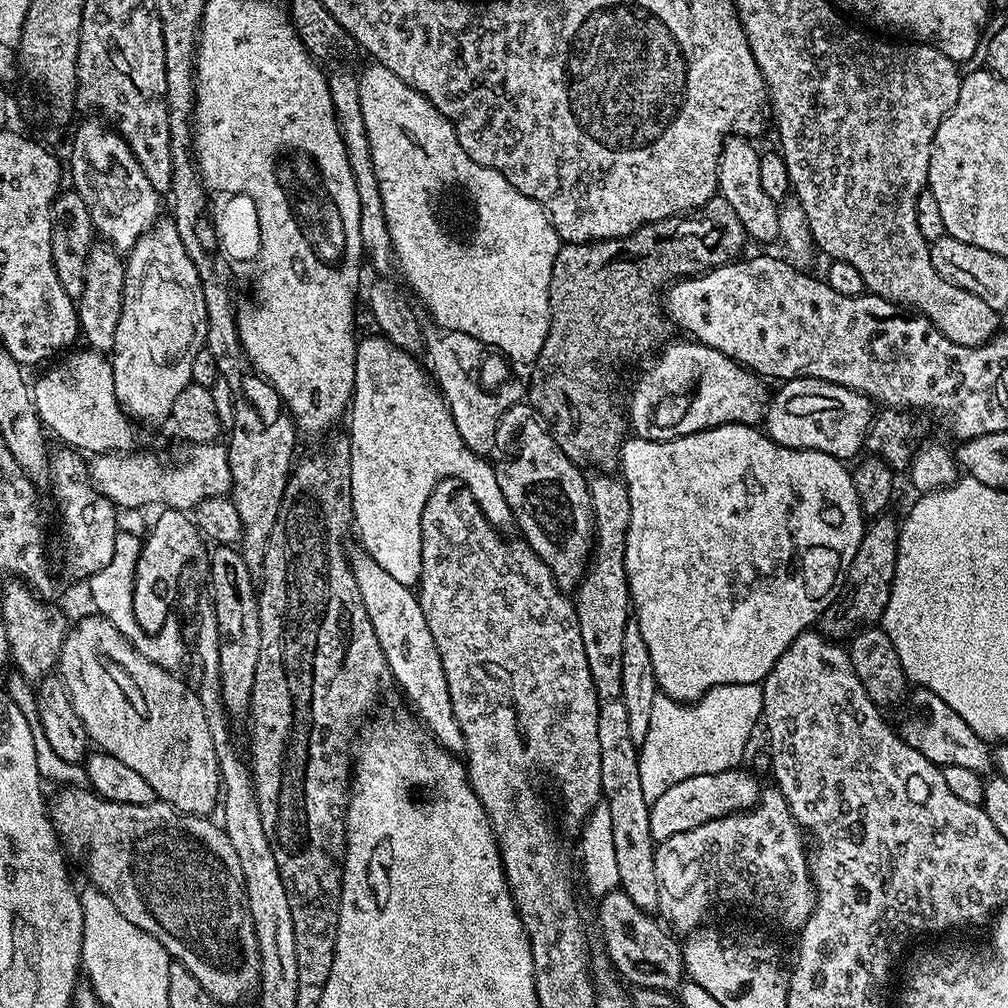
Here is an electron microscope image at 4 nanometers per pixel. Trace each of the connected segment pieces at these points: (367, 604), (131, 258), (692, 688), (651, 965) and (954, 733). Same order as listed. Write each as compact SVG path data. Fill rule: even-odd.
M370 558L363 559L364 560L360 560L358 562L356 560L353 567L355 578L357 580L357 594L359 596L360 601L367 610L371 625L374 626L375 637L378 638L379 645L382 646L382 652L386 654L388 668L389 670L391 670L393 681L397 684L397 687L400 688L404 698L413 706L415 715L421 720L421 723L424 724L425 728L427 728L428 731L432 734L433 739L436 740L439 746L444 748L444 750L450 754L455 754L455 752L463 753L467 749L465 744L464 731L461 730L461 724L458 722L457 716L454 714L453 700L450 698L449 686L446 682L445 668L442 666L441 655L438 654L436 640L434 639L433 635L430 634L428 626L421 622L421 620L423 619L423 613L419 609L419 601L417 595L413 592L413 589L411 592L411 590L406 588L396 577L392 576L386 569L378 565L381 563L375 562L373 559Z
M157 219L148 233L133 245L126 256L124 279L128 281L128 304L122 302L122 308L128 308L128 312L122 313L128 316L128 320L118 318L120 336L114 336L114 344L124 344L124 356L144 356L144 360L148 360L148 368L164 368L164 364L168 364L168 368L176 368L180 348L184 348L184 344L194 344L197 339L196 300L198 302L201 289L199 276L171 219Z
M851 471L845 474L844 488L628 488L630 522L628 538L625 540L625 568L631 592L631 603L634 605L635 619L640 622L642 638L646 638L646 646L650 650L650 660L654 666L657 685L665 695L681 702L694 702L718 684L760 684L768 677L770 670L778 662L778 658L782 658L782 654L790 646L790 642L794 642L794 638L798 638L815 625L812 623L828 608L828 595L835 590L836 583L840 580L840 571L843 568L851 569L856 551L866 531L866 518L860 510L852 475Z
M621 890L599 897L598 904L600 930L604 934L602 946L612 959L612 967L617 973L636 988L653 988L675 993L686 980L684 952L675 940L677 937L651 911L644 911L638 907Z
M919 686L912 691L908 710L898 727L898 735L904 744L918 750L937 767L966 766L966 770L987 773L990 768L990 750L985 741L974 730L970 730L970 726L966 726L966 722L962 722L962 718L958 718L958 714L954 714L954 710L933 691Z

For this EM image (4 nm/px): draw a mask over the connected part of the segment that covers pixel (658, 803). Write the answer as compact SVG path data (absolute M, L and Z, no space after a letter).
M729 770L714 774L698 774L670 786L662 798L651 801L649 807L650 834L653 841L669 840L683 832L694 830L711 820L727 818L737 810L749 809L758 800L758 787L741 770Z

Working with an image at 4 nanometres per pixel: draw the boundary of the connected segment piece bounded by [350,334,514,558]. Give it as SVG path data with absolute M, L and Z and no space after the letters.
M380 334L368 336L359 341L356 345L356 385L352 391L350 401L350 413L352 412L352 428L356 434L351 437L352 444L352 519L354 528L360 531L360 544L368 551L367 555L372 558L382 558L378 556L412 556L412 558L420 555L420 519L422 518L422 510L426 506L426 502L430 498L430 494L436 489L437 484L444 480L452 480L459 482L463 487L467 488L476 504L480 507L480 513L484 515L485 520L493 529L513 527L514 511L507 504L506 498L502 496L501 486L495 478L495 470L491 463L483 456L476 455L465 447L462 442L458 430L454 426L452 416L449 415L447 407L444 407L439 401L435 402L426 386L426 374L420 370L419 366L413 364L415 362L409 355L406 355Z

